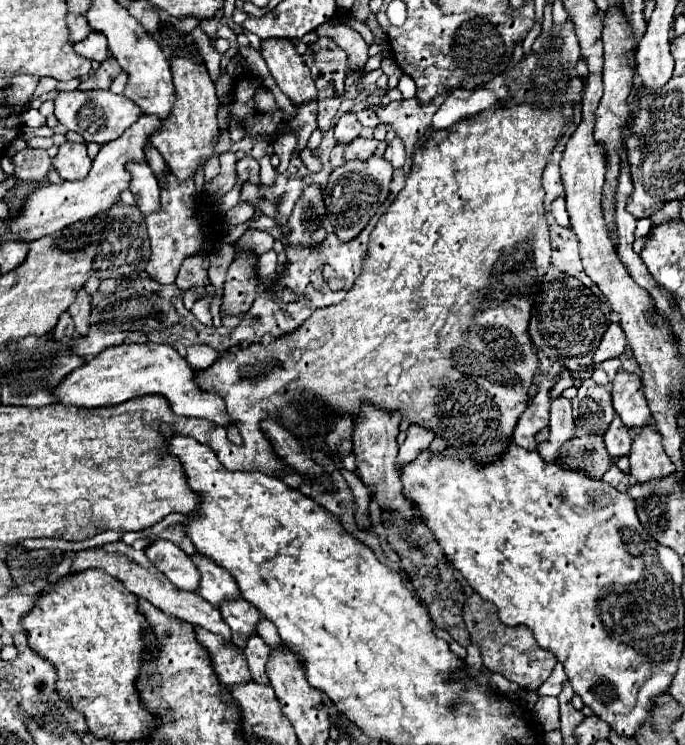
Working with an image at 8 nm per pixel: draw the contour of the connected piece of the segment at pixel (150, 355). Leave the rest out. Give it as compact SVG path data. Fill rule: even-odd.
M133 343L133 345L119 345L105 349L79 369L75 369L57 389L55 395L65 405L77 407L107 407L115 403L123 403L127 399L135 399L141 395L161 395L169 401L171 409L183 417L201 417L213 421L227 431L227 437L235 445L243 445L243 439L235 425L225 411L225 401L217 393L205 393L195 383L195 369L177 353L177 349L169 345L157 343Z

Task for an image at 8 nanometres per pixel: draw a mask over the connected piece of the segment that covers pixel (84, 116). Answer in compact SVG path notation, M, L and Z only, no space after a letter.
M69 91L59 93L55 99L55 117L59 123L63 123L67 129L77 131L83 135L85 143L99 143L105 145L117 137L123 135L127 127L131 127L139 117L141 109L127 97L115 95L111 91Z

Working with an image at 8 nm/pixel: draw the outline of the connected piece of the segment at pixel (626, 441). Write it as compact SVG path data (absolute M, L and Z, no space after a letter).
M615 417L613 423L611 423L611 429L607 429L607 433L605 433L605 445L607 445L607 451L609 451L609 455L613 459L629 455L629 451L631 451L629 427L625 427L619 417Z

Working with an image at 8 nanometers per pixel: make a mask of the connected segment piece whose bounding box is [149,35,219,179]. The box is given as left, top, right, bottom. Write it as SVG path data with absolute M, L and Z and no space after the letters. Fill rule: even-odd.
M183 35L183 41L191 47L193 57L191 59L171 57L171 73L173 73L173 85L177 97L171 113L167 115L167 119L161 121L161 129L155 131L149 139L151 145L163 155L171 173L179 179L191 177L215 153L215 143L219 139L219 127L215 119L219 109L219 99L215 95L215 83L207 73L201 53L193 47L193 41L187 37L189 35Z

